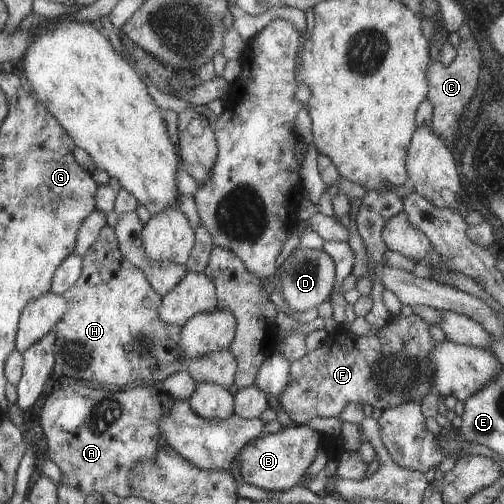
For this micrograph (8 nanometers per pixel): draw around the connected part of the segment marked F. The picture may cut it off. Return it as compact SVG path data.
M414 313L407 317L399 314L394 317L393 321L388 320L379 330L372 330L366 336L358 336L350 330L337 326L327 334L327 338L318 348L291 363L288 383L280 394L279 402L296 426L305 425L315 416L338 417L347 402L370 404L373 408L380 408L384 411L386 408L392 408L392 406L398 406L410 400L421 403L426 394L434 391L436 364L431 359L434 344L432 344L428 322Z

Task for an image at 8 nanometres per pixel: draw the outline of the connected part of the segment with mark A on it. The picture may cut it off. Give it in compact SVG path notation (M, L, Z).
M82 384L65 386L48 396L40 414L40 424L46 435L48 458L56 463L62 472L60 485L68 485L79 489L87 497L90 494L114 492L120 499L132 497L132 484L128 484L128 476L136 464L144 462L140 456L152 460L152 450L158 448L160 418L170 412L175 398L166 391L160 392L154 386L136 386L129 389L88 388Z

